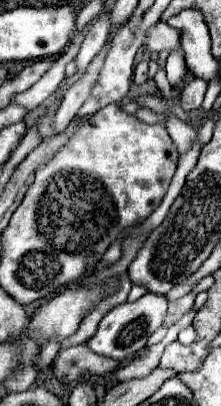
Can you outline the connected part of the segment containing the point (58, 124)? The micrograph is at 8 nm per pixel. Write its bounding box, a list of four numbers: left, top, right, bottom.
[52,40,110,136]

